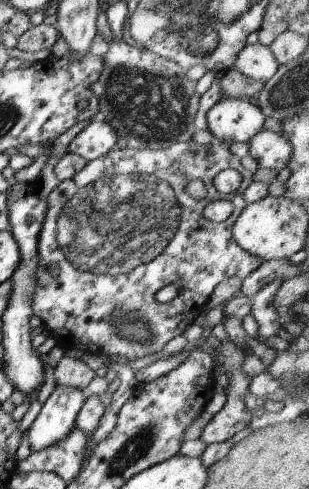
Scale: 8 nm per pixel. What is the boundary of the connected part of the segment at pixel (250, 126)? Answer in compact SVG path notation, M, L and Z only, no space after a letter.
M221 98L206 114L209 137L221 142L246 142L264 128L264 114L254 101Z

